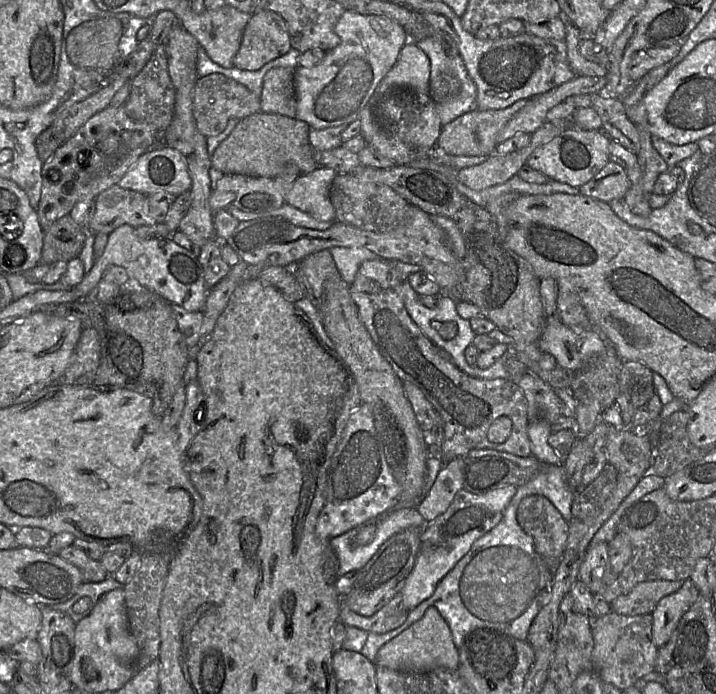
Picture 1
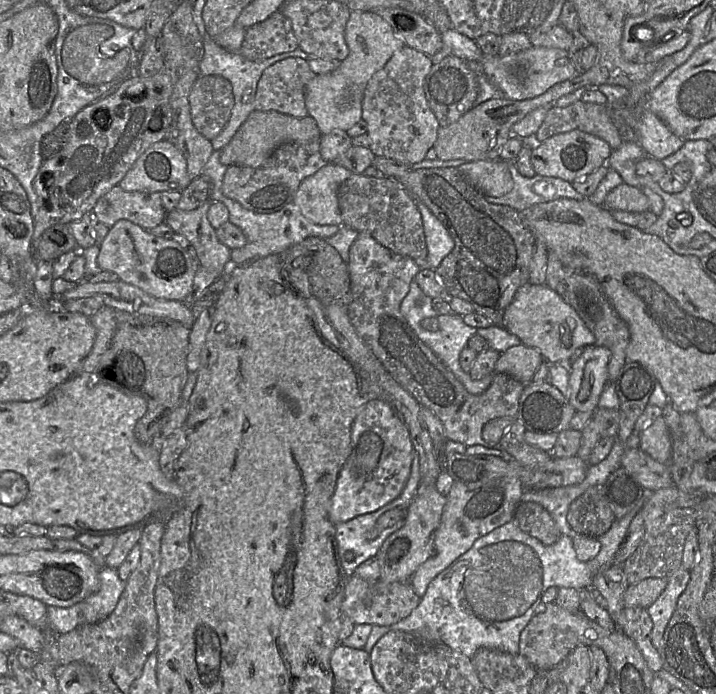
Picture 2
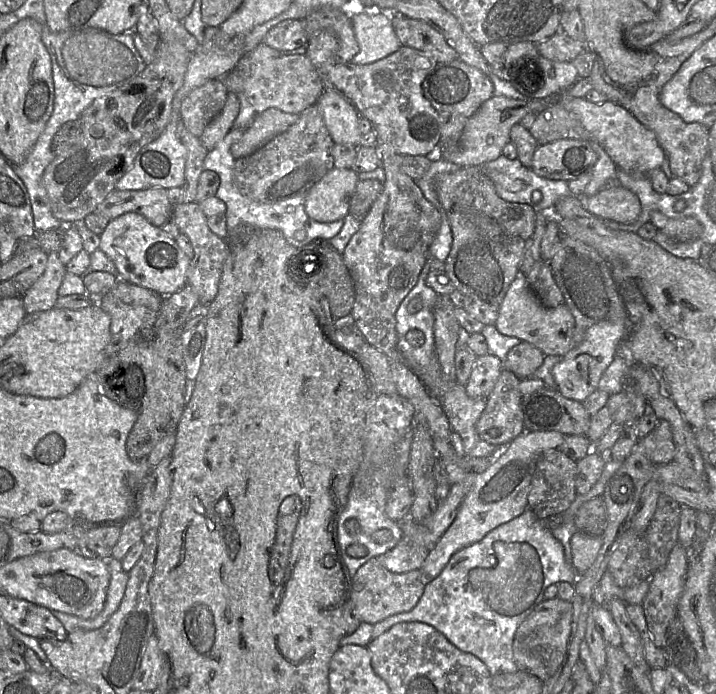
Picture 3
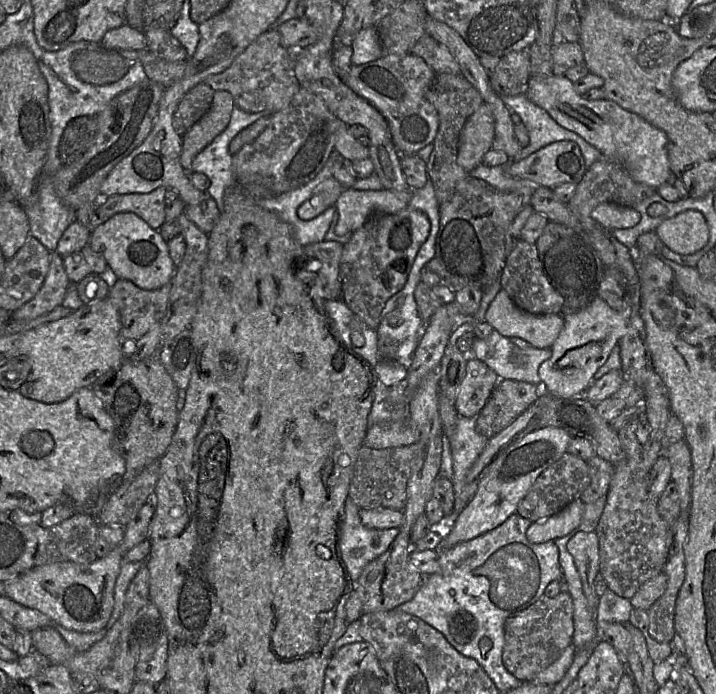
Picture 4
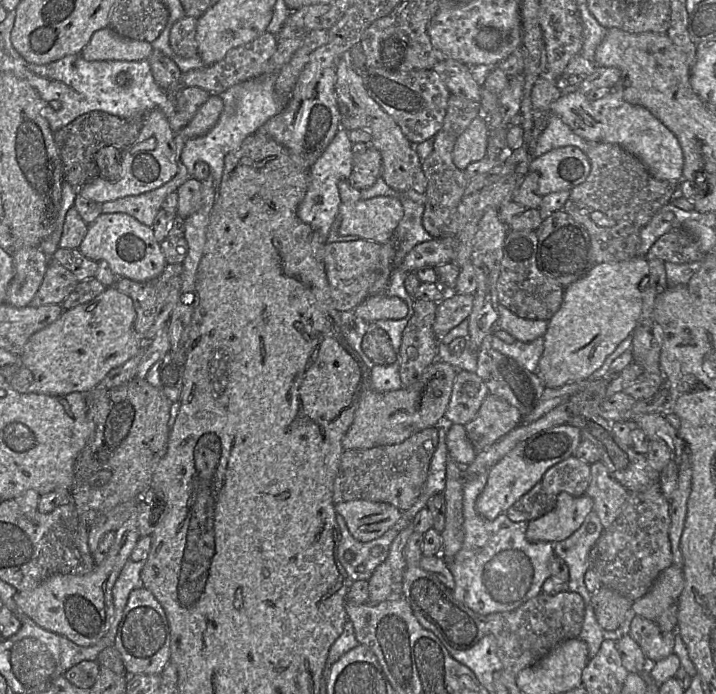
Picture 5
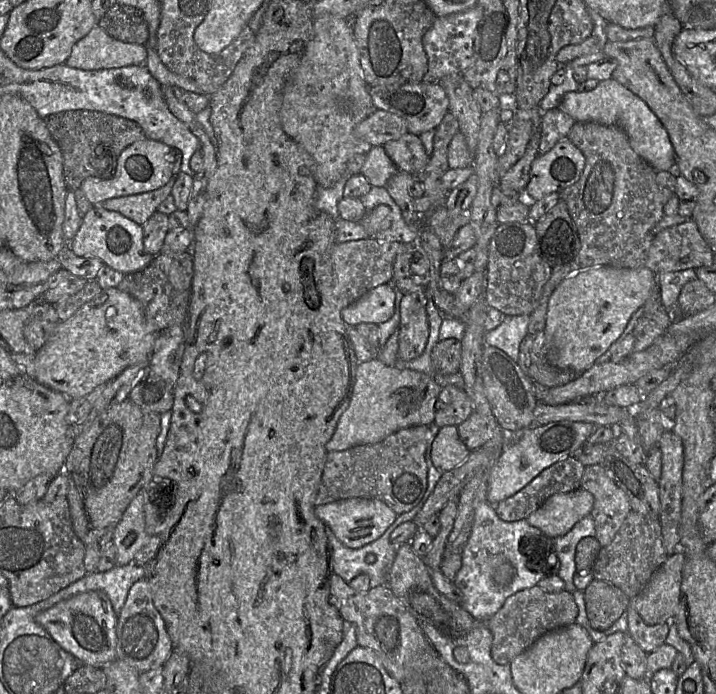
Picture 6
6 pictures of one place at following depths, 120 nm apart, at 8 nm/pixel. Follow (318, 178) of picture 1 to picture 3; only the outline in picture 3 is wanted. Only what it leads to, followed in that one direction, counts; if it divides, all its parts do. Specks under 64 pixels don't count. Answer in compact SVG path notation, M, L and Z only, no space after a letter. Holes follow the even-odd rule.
M352 168L328 170L304 195L304 210L316 222L343 220L349 213L349 197L355 190L358 174Z

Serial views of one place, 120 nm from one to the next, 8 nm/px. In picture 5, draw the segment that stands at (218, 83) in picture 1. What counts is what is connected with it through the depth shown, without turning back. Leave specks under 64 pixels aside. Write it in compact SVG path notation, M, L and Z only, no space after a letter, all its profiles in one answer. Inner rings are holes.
M185 86L172 95L175 103L175 115L170 119L170 126L173 132L178 132L184 128L194 117L198 109L204 104L210 93L206 90Z

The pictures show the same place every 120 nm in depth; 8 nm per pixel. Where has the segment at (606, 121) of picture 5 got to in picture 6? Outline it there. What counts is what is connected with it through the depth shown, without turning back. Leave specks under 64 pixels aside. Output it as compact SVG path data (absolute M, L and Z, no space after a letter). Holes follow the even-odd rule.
M614 79L600 81L591 91L567 92L557 107L575 122L618 126L625 131L633 150L656 170L674 172L676 156L667 130L648 105Z

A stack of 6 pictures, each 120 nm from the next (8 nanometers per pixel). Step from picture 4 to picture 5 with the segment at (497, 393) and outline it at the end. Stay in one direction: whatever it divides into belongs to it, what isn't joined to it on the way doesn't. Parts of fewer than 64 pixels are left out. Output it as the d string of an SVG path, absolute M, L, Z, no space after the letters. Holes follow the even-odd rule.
M488 394L476 417L465 425L467 436L476 451L482 450L521 424L517 408L505 400Z

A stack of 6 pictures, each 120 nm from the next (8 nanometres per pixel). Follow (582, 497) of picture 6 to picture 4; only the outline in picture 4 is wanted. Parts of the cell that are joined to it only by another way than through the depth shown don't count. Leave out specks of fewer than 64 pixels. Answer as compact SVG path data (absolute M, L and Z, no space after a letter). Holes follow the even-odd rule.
M576 499L558 513L532 522L526 531L527 539L538 544L567 535L581 524L584 505L581 499Z

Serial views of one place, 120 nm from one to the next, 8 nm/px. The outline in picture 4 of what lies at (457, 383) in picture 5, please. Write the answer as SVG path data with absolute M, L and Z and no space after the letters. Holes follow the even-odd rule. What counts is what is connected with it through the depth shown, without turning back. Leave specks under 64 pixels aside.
M469 357L458 394L454 402L460 416L477 416L487 403L499 378L484 362Z

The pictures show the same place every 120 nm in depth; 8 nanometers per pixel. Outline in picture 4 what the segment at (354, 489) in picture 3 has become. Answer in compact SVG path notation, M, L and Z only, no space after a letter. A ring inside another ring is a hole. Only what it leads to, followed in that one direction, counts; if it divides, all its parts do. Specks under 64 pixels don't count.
M351 498L345 501L345 515L339 529L339 549L351 580L356 583L365 566L388 550L400 533L400 528L374 529L364 526L359 516L360 507Z

